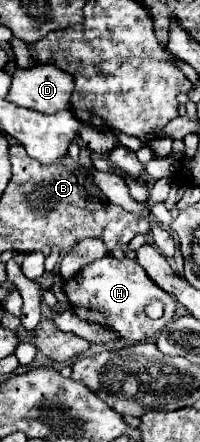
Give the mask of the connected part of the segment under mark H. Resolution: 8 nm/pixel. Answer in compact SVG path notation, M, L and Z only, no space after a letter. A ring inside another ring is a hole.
M103 256L101 260L87 264L81 268L77 276L65 282L65 292L71 302L73 312L87 320L87 322L97 322L105 328L111 328L121 334L121 338L131 340L131 342L145 342L151 340L163 326L173 318L175 314L175 300L169 292L159 288L143 268L139 268L137 260L131 258L113 258L113 256ZM151 300L161 300L165 304L165 312L159 320L153 320L145 314L145 306Z

